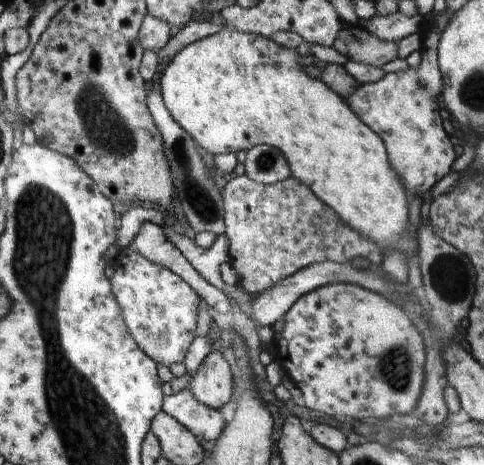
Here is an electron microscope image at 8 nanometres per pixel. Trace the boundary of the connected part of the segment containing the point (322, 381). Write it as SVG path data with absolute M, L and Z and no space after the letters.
M331 283L300 296L285 313L284 320L285 326L283 331L275 339L277 352L275 352L273 360L282 367L285 377L293 381L295 386L301 390L303 404L309 410L321 412L321 414L327 414L327 416L334 416L336 418L347 418L347 420L353 418L353 420L364 422L384 423L390 417L394 418L395 416L403 416L403 414L413 412L417 404L419 404L419 398L421 398L423 386L425 386L425 370L423 368L425 367L426 358L426 337L424 337L425 334L420 332L420 328L414 325L408 313L399 305L385 298L385 296L381 296L381 294L367 290L367 288L359 285Z

